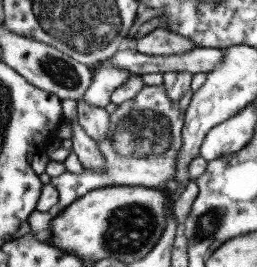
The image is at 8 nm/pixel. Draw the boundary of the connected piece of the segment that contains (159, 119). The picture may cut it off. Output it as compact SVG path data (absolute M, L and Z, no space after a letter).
M162 85L143 86L132 99L116 105L109 114L109 130L105 139L95 141L105 172L83 168L79 173L65 171L49 178L49 184L58 191L59 197L53 209L54 215L59 215L69 203L91 189L103 186L143 186L165 191L165 181L175 177L176 160L182 149L180 129L184 112L177 105L178 102L168 99Z

